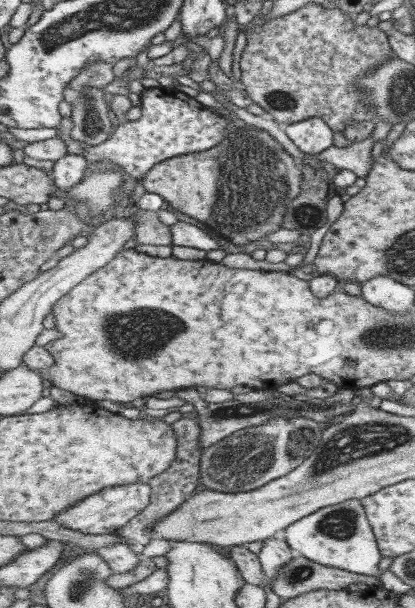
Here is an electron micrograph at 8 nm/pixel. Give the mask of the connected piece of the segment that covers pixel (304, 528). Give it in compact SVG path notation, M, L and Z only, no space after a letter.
M358 498L318 509L293 522L280 535L293 551L316 564L374 576L379 580L381 572L378 571L378 562L382 556Z

